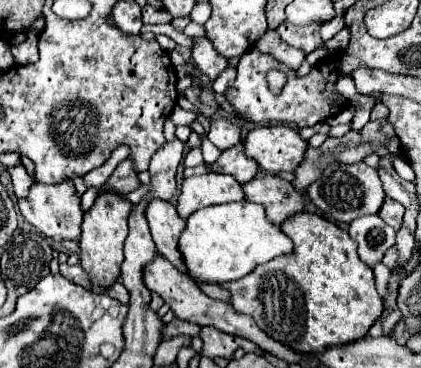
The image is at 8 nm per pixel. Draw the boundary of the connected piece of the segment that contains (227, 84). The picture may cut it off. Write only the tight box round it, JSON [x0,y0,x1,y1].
[214,69,236,95]

